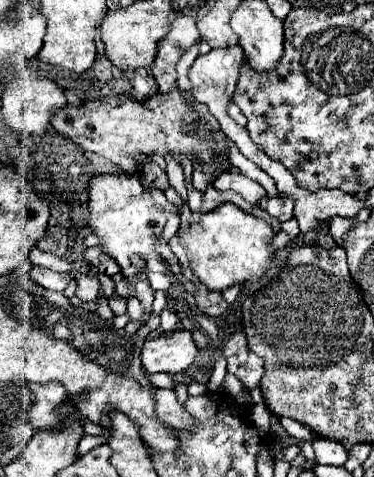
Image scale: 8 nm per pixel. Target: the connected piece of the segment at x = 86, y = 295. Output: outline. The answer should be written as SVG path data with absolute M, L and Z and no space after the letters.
M79 275L77 277L77 297L81 301L97 301L97 293L99 293L99 279L95 275Z

